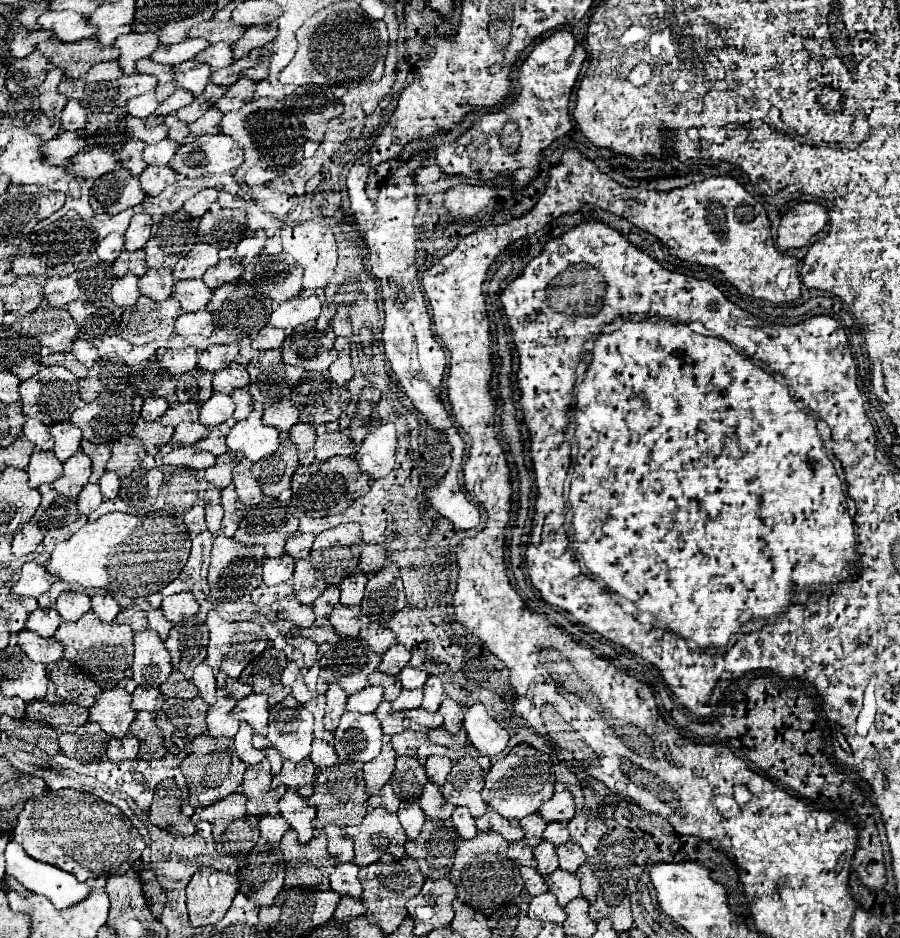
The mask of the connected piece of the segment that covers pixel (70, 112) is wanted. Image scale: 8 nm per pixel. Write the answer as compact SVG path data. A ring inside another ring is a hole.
M69 100L65 110L61 112L61 128L63 130L81 130L87 124L87 110L77 100Z

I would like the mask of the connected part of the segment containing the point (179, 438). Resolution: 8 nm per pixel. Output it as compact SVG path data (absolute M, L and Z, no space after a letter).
M181 422L177 428L175 428L175 434L173 434L173 448L179 448L179 446L191 446L199 440L203 440L205 436L209 436L209 428L203 426L201 422Z

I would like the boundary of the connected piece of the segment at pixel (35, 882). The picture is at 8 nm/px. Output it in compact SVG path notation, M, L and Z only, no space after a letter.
M11 840L11 842L7 844L7 848L5 848L5 870L7 870L7 874L15 876L27 890L31 890L31 892L35 892L35 894L47 896L57 910L81 902L81 900L91 892L91 888L89 888L85 882L79 882L77 878L73 878L73 874L69 874L69 872L65 872L65 870L59 870L59 868L55 868L55 866L51 866L51 864L43 864L43 862L33 860L31 856L27 856L27 854L23 852L21 844L17 844L17 842L13 842L13 840Z

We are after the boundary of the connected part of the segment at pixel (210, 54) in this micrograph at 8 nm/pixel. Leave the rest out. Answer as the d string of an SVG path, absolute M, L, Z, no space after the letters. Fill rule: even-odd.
M219 42L219 44L211 46L209 50L199 52L195 60L209 64L213 70L225 68L225 66L229 66L229 64L233 62L233 44L229 44L229 42Z

